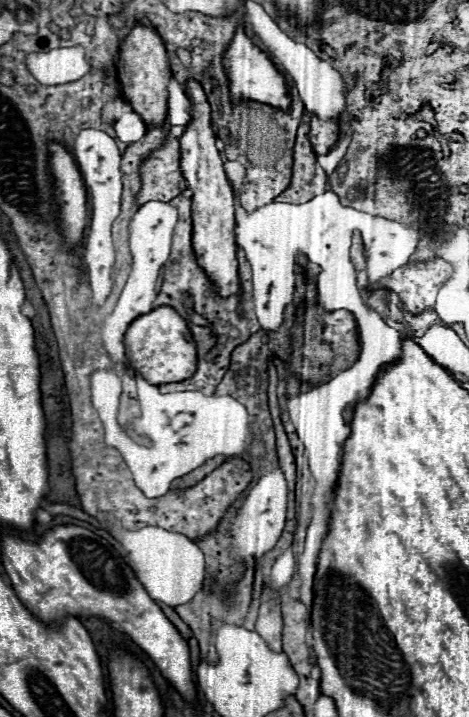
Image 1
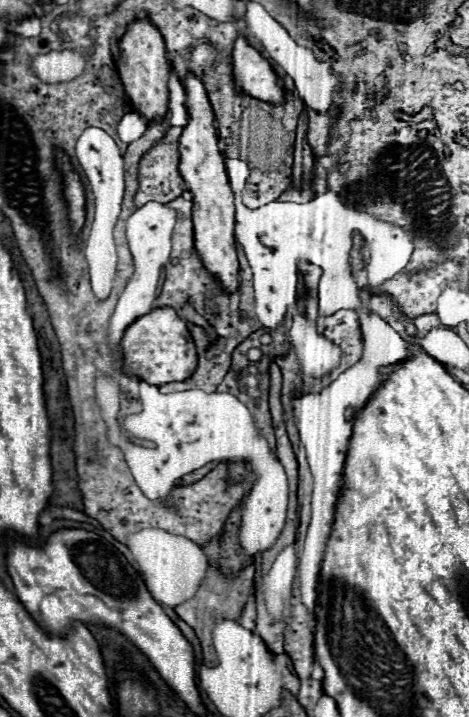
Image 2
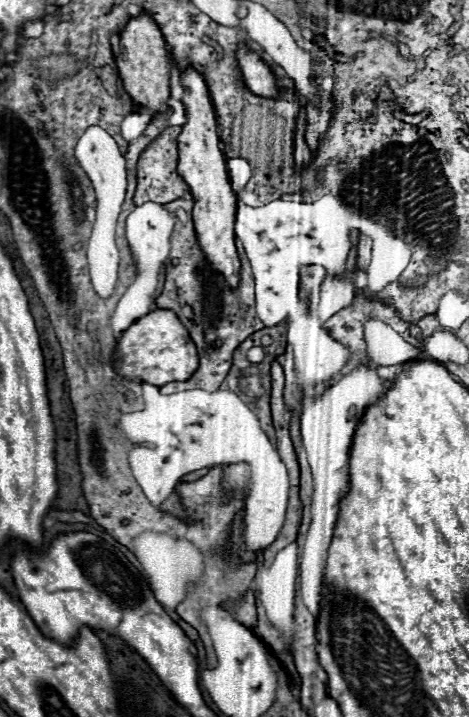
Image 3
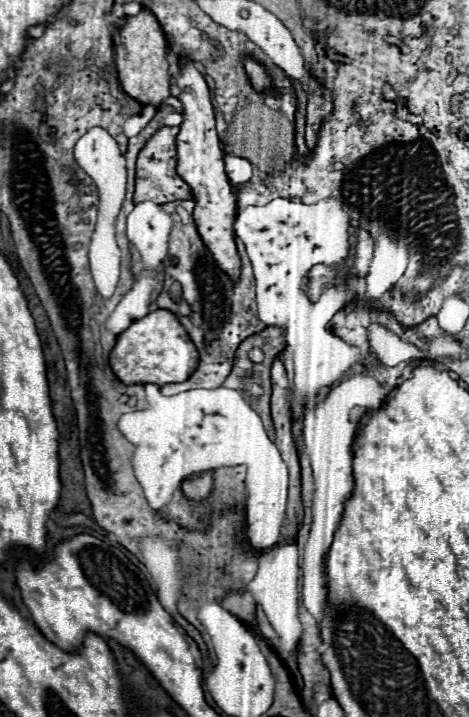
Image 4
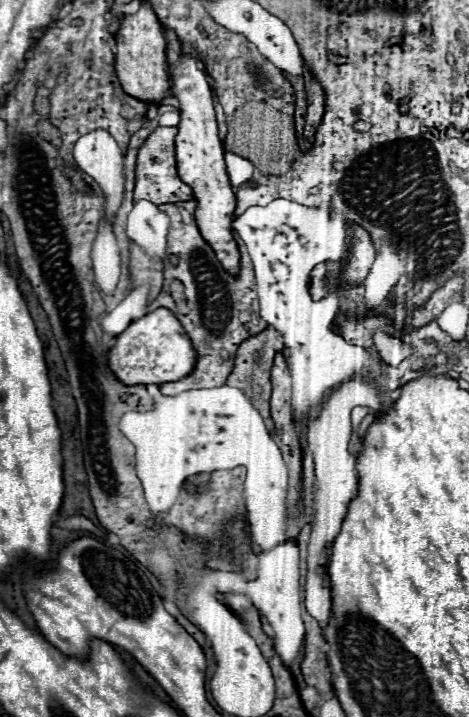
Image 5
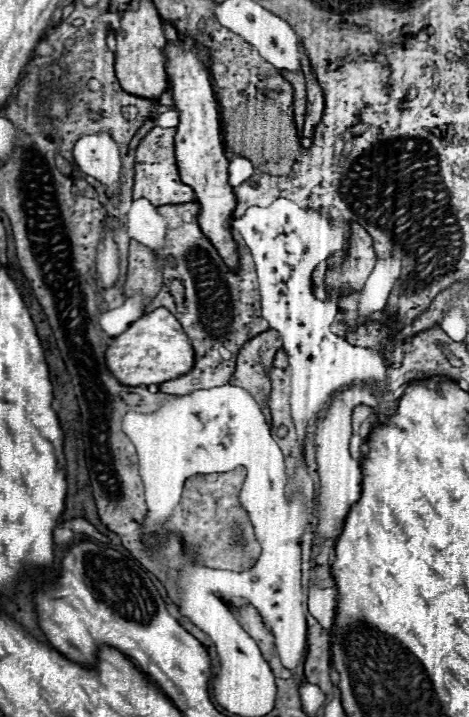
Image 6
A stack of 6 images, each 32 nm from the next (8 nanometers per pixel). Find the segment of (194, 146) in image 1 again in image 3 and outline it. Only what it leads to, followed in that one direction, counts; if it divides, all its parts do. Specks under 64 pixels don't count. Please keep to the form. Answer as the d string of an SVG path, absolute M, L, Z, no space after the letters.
M188 66L180 74L180 86L184 88L182 102L186 108L186 124L182 124L182 132L178 136L178 174L190 186L194 196L194 226L198 234L198 242L206 260L214 270L218 270L226 282L236 288L240 282L240 258L234 244L234 218L236 218L236 194L230 188L230 180L224 168L224 154L218 148L216 134L216 118L210 102L210 92L206 88L204 78Z

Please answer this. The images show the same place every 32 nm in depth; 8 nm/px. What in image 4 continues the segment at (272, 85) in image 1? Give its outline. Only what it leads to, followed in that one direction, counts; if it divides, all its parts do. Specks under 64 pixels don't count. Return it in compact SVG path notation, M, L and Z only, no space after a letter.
M246 60L246 62L244 62L244 68L246 68L246 72L248 72L250 80L252 80L252 86L254 86L256 90L264 92L264 90L270 88L270 78L268 78L264 66L260 66L260 64L254 62L254 60Z

